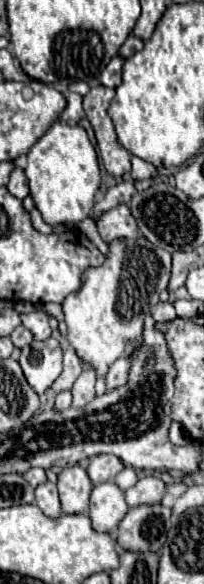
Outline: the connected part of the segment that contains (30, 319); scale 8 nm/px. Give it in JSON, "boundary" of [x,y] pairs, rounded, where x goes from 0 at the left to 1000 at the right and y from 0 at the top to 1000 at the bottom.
{"boundary":[[[152,534],[152,538],[113,538],[103,541],[113,558],[132,558],[172,582],[230,582],[250,575],[250,558],[240,558],[240,545],[211,534]]]}

